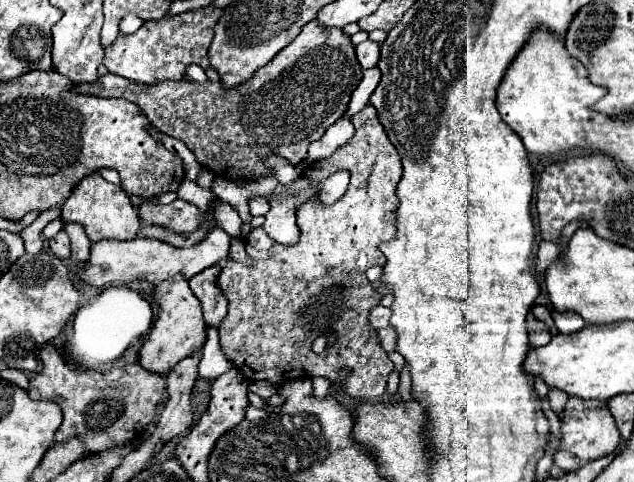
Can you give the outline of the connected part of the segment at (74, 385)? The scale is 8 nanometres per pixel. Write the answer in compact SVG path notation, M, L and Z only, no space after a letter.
M43 345L39 359L43 361L43 369L39 373L35 373L35 377L31 379L31 385L27 389L29 397L33 399L47 399L47 401L57 401L63 409L63 425L57 433L55 443L61 443L69 437L81 437L83 441L87 441L87 451L95 453L95 451L103 451L105 447L113 447L113 445L123 445L135 437L141 435L141 431L155 421L155 409L157 405L165 399L167 393L167 379L165 375L153 373L143 369L141 365L133 363L133 365L125 365L125 367L113 367L107 373L97 373L91 369L83 369L77 367L73 363L67 363L63 359L63 353L53 347L53 345Z

